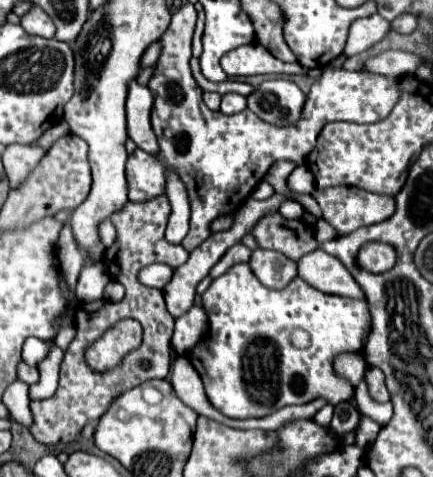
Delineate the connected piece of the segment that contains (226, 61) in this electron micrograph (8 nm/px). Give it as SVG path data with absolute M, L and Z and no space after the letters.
M246 43L222 57L222 69L228 77L246 77L258 73L278 73L278 75L296 75L306 69L300 63L278 61L268 49L260 43Z

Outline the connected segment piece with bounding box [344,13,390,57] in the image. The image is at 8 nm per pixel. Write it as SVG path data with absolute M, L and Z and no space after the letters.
M378 13L370 15L366 19L354 21L350 27L344 55L350 57L350 55L358 55L358 53L366 51L374 43L378 43L386 35L388 29L390 29L390 23L386 19L382 19Z

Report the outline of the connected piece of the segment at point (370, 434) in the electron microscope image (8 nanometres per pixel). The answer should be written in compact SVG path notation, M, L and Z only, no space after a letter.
M360 419L360 425L358 425L358 431L356 431L356 447L360 447L362 451L366 451L368 447L374 445L378 433L380 433L380 425L374 421L374 419Z

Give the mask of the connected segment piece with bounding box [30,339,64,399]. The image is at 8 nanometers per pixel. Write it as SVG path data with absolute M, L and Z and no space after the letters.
M54 339L46 341L50 351L48 355L38 363L38 371L40 371L40 379L38 383L30 385L30 399L46 399L52 397L56 387L58 387L58 369L64 357L64 351L56 345Z

